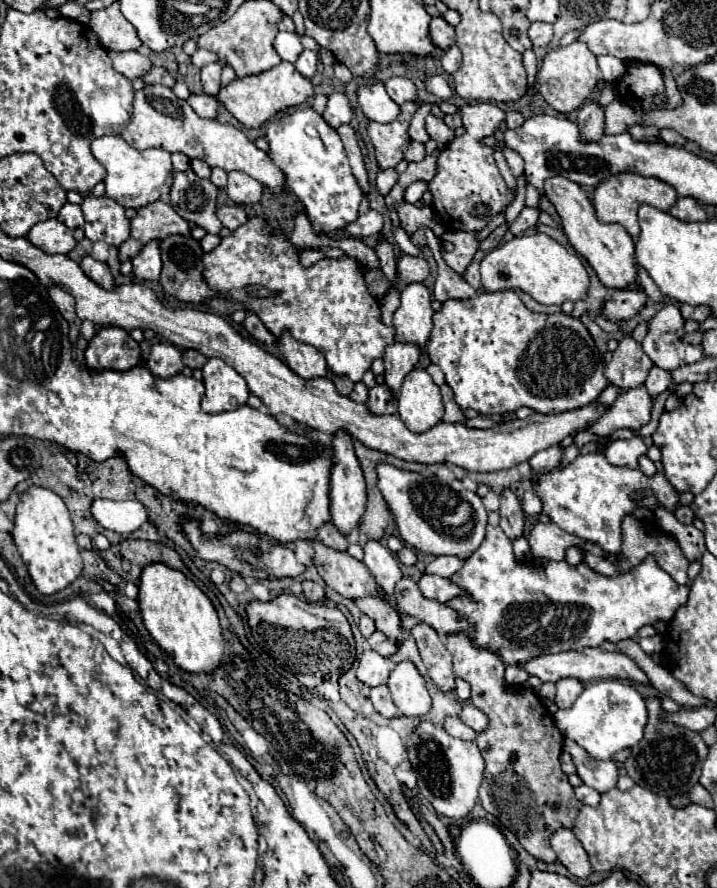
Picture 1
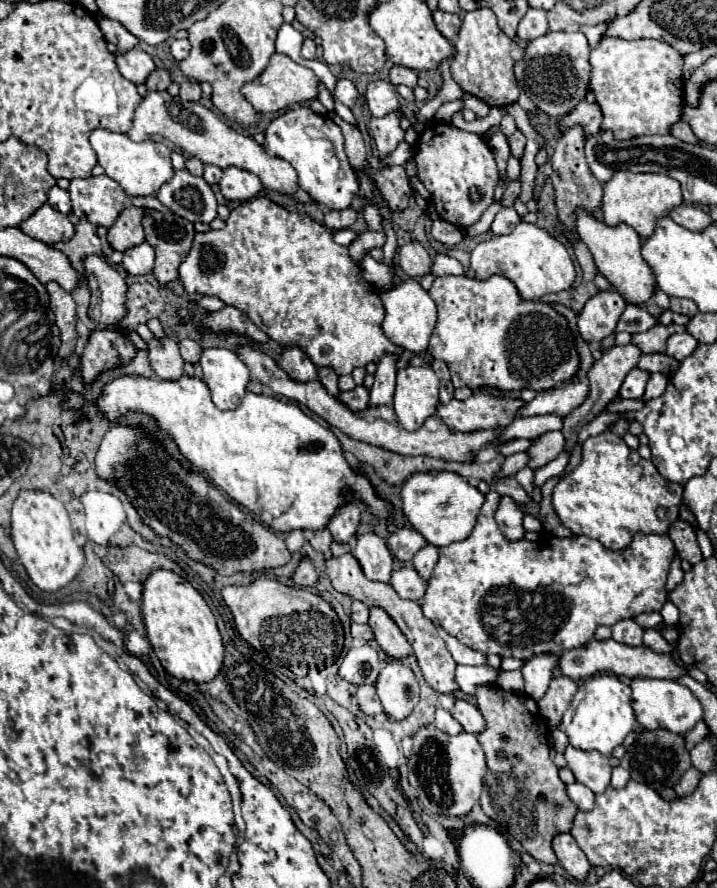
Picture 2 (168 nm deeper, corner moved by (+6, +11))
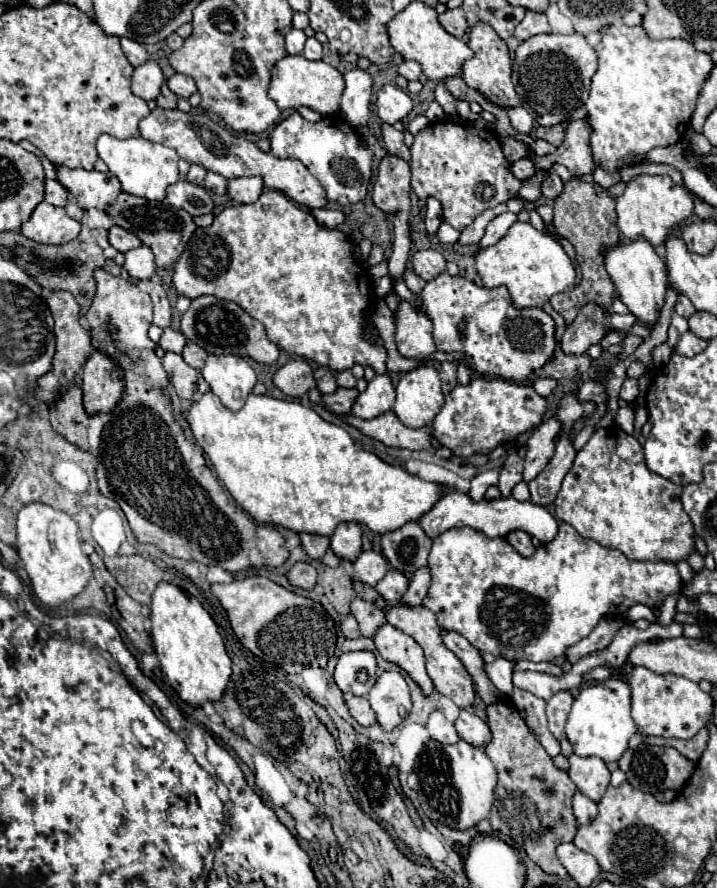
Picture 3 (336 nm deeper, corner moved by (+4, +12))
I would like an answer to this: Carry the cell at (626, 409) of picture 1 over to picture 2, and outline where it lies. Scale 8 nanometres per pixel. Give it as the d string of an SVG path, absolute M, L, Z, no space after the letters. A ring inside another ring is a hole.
M554 414L532 416L532 418L516 418L512 424L508 424L502 430L502 434L496 438L496 444L516 440L516 438L534 440L536 436L540 436L548 430L562 430L562 418L554 416Z

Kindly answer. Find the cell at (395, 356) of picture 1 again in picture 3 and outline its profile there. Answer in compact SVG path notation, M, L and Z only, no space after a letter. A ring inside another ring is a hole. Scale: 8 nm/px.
M388 373L376 375L368 383L368 389L358 395L350 413L356 417L362 417L362 419L374 419L374 417L390 411L394 401L396 401L396 389L392 385L390 375Z

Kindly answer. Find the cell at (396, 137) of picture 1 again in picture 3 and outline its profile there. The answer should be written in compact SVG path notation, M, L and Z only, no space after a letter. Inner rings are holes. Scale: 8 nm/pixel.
M384 123L382 125L382 139L388 155L396 155L404 161L410 161L410 149L404 145L404 133L396 131L392 125Z

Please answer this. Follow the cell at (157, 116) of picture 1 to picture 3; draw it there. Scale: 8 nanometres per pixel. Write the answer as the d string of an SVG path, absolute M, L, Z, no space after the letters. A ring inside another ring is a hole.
M156 107L150 111L148 117L140 121L140 137L160 143L166 147L172 147L182 159L188 163L198 163L204 169L212 169L214 173L222 173L226 179L234 177L262 177L264 185L268 189L276 189L290 197L292 201L306 205L310 209L314 207L324 207L326 195L322 185L312 177L312 173L296 159L280 159L274 157L272 153L262 151L256 143L248 141L244 135L234 135L226 127L218 125L210 117L206 117L204 111L192 109L188 113L180 109L162 109Z

